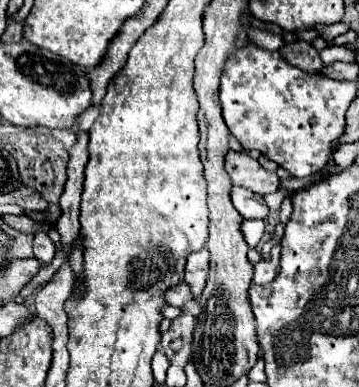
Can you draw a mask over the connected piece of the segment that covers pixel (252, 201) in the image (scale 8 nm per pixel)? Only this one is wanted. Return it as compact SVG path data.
M233 186L231 202L243 218L267 218L267 214L269 214L269 206L265 204L263 196L249 194L249 190L245 190L245 188Z

